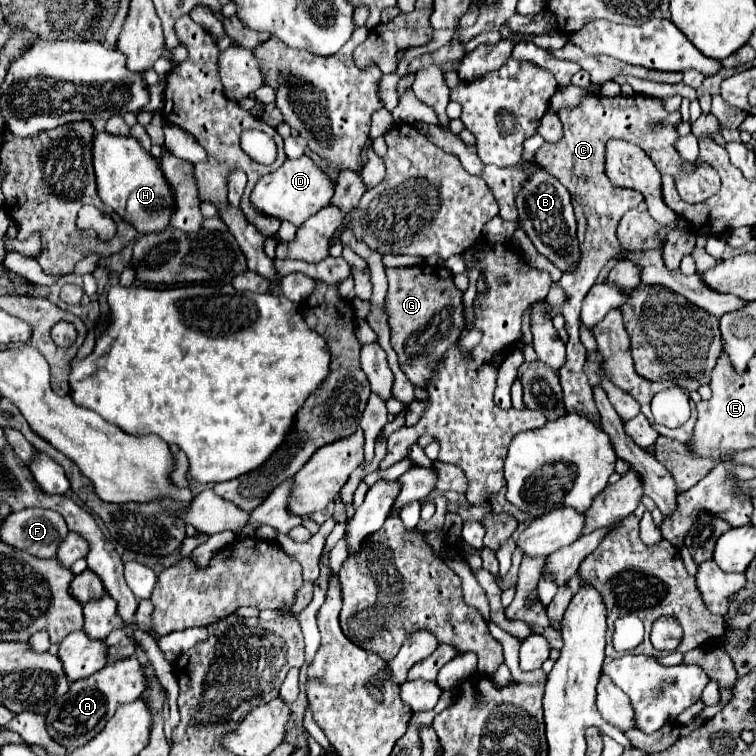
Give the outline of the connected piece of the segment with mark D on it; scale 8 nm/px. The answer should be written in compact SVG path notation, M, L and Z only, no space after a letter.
M302 156L298 160L286 160L278 170L262 176L250 194L250 202L252 208L260 214L268 214L270 218L288 220L294 226L300 226L312 214L328 206L332 194L334 182L308 156Z

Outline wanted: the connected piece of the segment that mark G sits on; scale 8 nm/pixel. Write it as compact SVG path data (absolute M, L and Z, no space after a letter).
M420 264L412 268L386 268L386 276L388 276L388 294L384 308L388 314L392 348L398 354L402 372L416 388L422 388L428 384L430 372L436 368L438 360L462 334L462 294L452 284L452 274L444 266Z

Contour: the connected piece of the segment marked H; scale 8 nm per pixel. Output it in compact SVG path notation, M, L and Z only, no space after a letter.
M96 132L92 140L92 156L98 196L106 206L116 210L142 234L160 232L168 226L170 216L174 212L172 190L156 160L140 146L136 138Z

